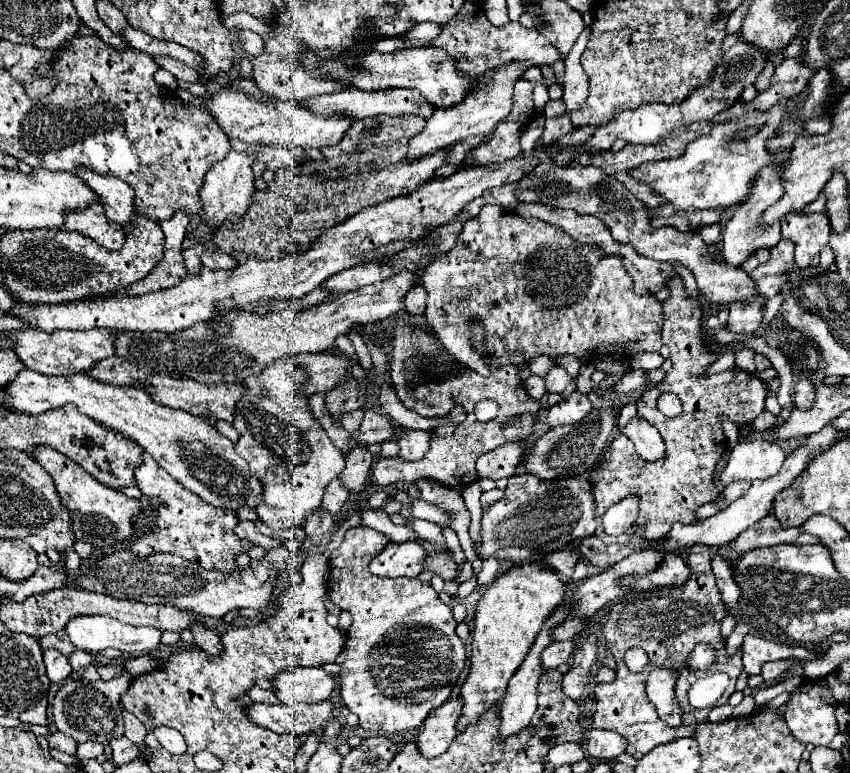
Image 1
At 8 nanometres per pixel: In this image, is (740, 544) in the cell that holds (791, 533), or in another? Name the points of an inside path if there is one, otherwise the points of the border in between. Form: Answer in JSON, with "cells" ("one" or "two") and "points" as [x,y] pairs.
{"cells":"one","points":[[766,538]]}

